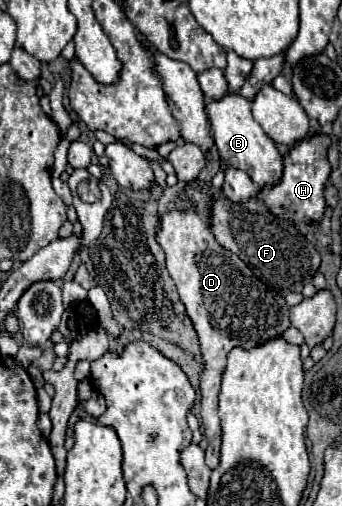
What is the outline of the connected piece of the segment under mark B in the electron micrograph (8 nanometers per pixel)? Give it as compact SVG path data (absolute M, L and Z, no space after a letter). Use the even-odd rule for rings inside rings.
M226 94L222 100L208 102L206 106L220 162L226 168L244 170L258 190L278 184L284 172L284 156L278 146L264 134L262 126L252 118L250 102L238 94Z

